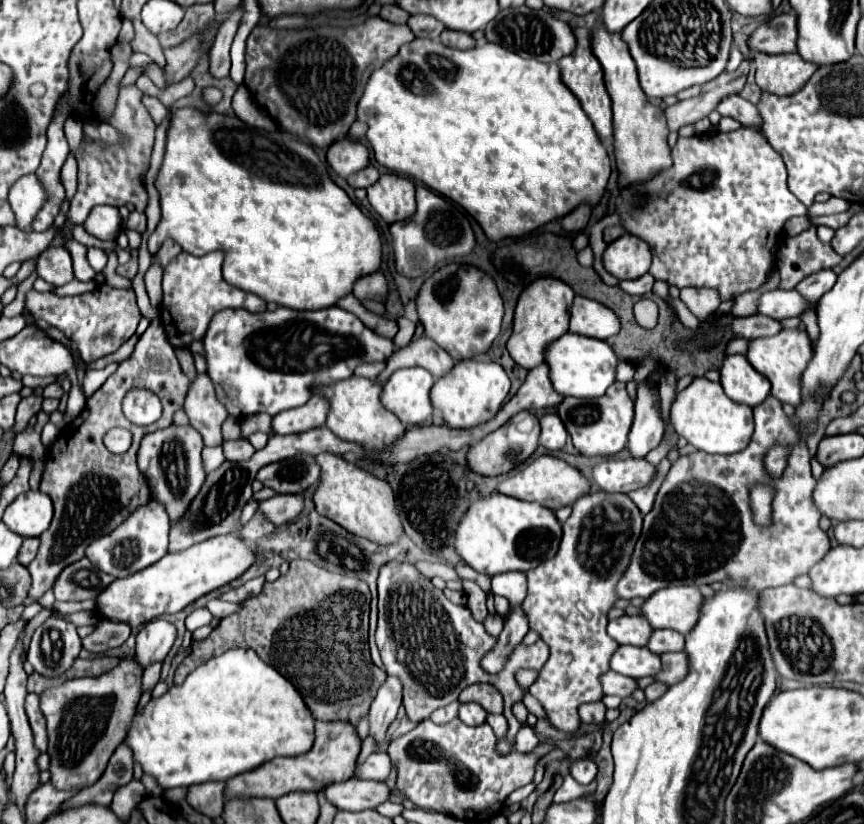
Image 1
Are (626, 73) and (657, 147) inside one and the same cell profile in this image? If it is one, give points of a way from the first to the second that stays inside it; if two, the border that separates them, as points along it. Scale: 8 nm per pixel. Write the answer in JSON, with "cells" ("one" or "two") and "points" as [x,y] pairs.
{"cells":"one","points":[[629,116]]}

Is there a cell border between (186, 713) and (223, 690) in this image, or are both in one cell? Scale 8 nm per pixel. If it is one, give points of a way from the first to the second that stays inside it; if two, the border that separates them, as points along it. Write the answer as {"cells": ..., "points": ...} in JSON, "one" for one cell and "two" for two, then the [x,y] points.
{"cells":"one","points":[[204,698]]}

